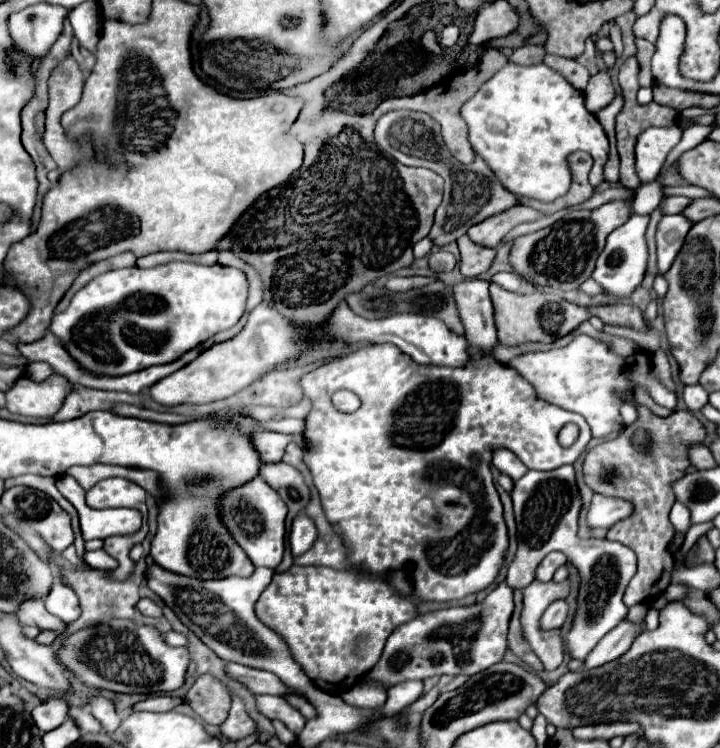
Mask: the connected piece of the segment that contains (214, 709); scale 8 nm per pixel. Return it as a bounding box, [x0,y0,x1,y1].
[185,674,229,724]

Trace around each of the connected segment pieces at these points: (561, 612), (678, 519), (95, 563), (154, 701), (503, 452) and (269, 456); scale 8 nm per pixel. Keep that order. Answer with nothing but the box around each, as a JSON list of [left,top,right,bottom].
[[541,600,569,630],[671,502,691,534],[83,550,118,570],[135,696,185,712],[493,448,527,480],[255,430,293,462]]

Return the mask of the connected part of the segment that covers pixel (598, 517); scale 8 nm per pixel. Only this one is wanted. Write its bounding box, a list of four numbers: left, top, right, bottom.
[587,494,633,528]

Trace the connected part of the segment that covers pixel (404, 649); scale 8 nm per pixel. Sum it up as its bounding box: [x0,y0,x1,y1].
[343,582,513,710]

